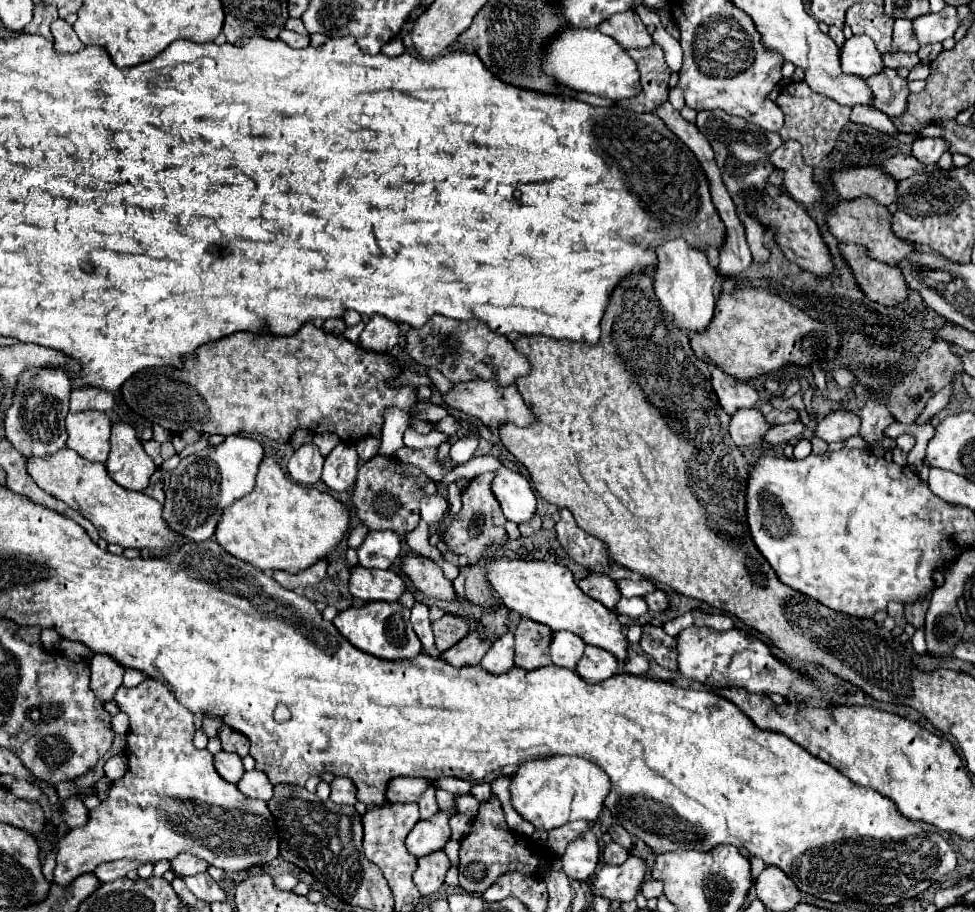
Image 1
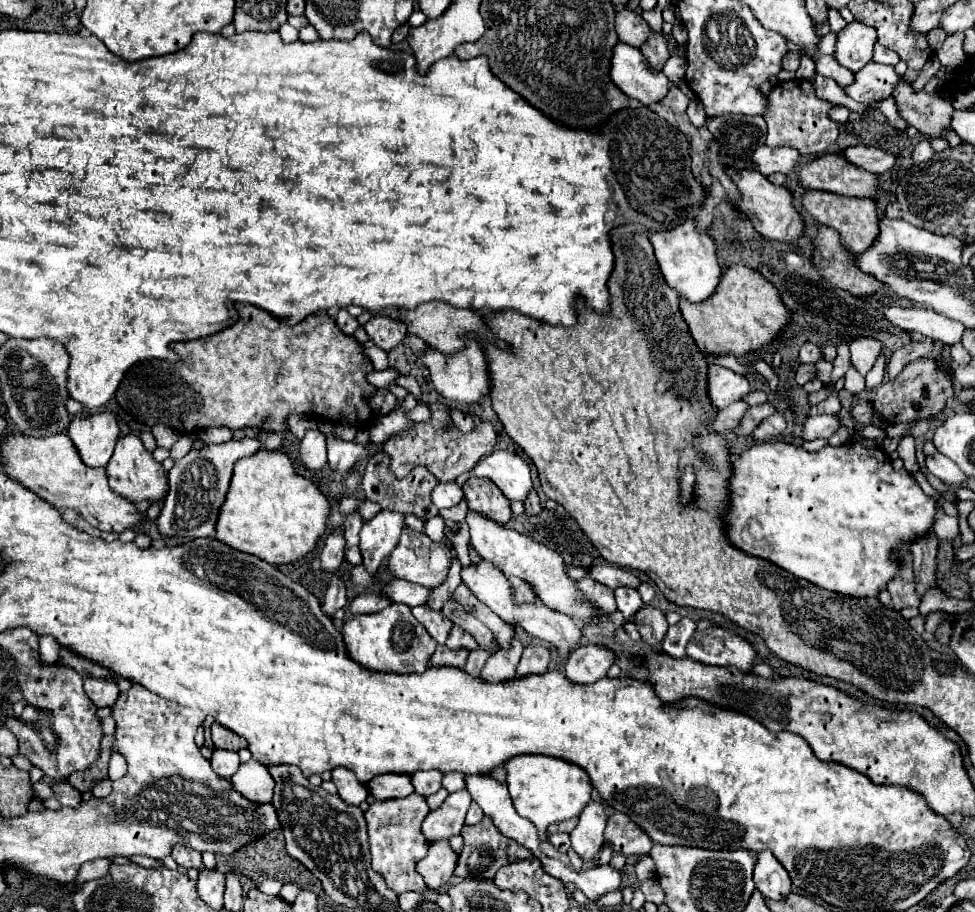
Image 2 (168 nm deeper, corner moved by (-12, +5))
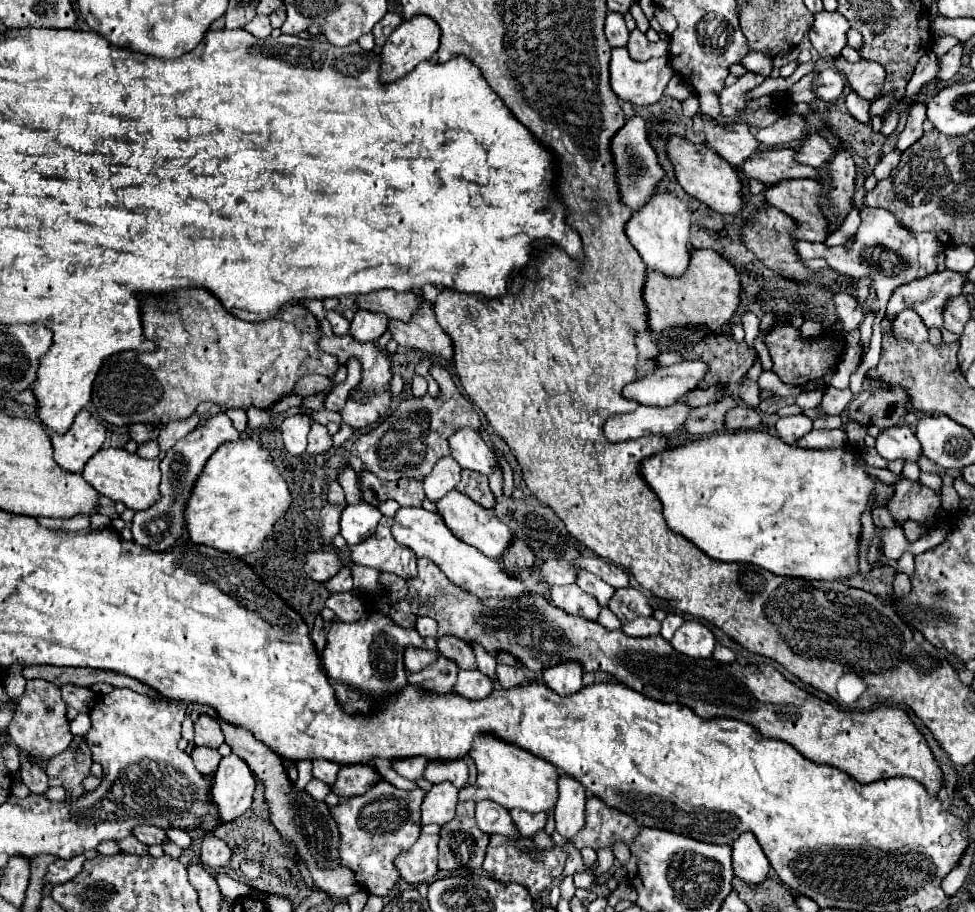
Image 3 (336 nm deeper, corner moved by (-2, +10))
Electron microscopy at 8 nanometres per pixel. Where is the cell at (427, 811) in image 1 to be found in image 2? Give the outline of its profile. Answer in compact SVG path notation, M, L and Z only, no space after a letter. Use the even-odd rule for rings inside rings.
M436 770L412 772L410 780L412 780L412 786L414 786L414 792L418 792L420 796L430 796L430 794L434 794L442 788L442 784L440 784L442 772L436 772Z

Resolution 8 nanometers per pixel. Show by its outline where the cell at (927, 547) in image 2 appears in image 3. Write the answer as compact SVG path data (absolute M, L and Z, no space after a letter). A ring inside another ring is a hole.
M902 479L894 485L894 495L888 503L888 511L898 525L904 525L906 521L924 523L936 513L938 507L940 495L910 479Z

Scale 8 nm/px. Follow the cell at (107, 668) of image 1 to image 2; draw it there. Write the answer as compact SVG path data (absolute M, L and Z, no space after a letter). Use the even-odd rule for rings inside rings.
M86 678L84 692L92 700L92 704L96 704L98 708L112 706L120 694L114 680L98 680L98 678Z

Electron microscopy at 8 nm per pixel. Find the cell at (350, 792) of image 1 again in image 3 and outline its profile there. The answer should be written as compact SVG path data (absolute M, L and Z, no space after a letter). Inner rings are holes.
M312 761L314 763L314 777L328 783L330 787L336 783L336 777L338 777L338 771L340 771L340 765L338 763L330 763L330 761Z

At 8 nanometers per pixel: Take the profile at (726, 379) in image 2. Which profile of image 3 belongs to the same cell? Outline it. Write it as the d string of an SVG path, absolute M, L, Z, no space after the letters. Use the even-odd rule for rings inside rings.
M682 361L682 363L670 365L670 367L658 367L658 371L654 371L654 375L648 375L640 381L626 385L626 391L622 391L622 395L638 401L642 405L670 407L670 405L678 403L682 397L686 397L690 391L698 389L698 383L708 375L708 371L710 371L710 365L704 361Z

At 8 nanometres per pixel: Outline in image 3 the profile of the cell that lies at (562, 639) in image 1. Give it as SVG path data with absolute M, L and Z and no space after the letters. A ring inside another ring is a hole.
M402 507L394 517L392 535L400 545L410 547L418 557L426 557L434 561L444 575L458 585L460 589L468 591L470 595L478 599L508 599L508 597L520 597L528 595L530 589L520 581L512 579L500 565L500 561L486 557L472 545L460 541L444 523L444 519L438 513L430 513L422 507Z

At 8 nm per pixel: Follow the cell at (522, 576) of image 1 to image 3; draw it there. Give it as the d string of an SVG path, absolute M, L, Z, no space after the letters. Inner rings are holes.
M452 491L450 495L442 497L440 501L436 501L438 513L444 517L444 523L450 527L450 531L464 543L470 543L472 547L480 549L486 557L494 557L498 561L502 561L504 553L508 551L508 547L514 541L514 533L510 531L508 525L504 525L502 521L498 521L494 515L488 515L488 509L482 509L478 503L470 501L470 497L462 495L460 491Z

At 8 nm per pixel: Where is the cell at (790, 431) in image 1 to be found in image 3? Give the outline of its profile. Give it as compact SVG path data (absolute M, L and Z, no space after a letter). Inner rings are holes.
M738 405L728 411L726 415L726 429L740 431L740 429L756 429L762 423L762 417L756 409L748 405Z

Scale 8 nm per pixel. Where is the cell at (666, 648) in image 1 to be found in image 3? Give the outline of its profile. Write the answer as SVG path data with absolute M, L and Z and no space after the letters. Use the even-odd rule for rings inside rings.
M626 587L626 589L616 589L614 599L610 601L610 611L622 621L634 621L638 617L650 617L654 613L654 609L650 607L648 599L642 595L642 591L634 589L634 587Z

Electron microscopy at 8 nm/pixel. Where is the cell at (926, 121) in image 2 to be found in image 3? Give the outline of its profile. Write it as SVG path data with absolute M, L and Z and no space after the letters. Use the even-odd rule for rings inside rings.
M834 59L834 65L846 75L848 85L864 99L876 101L882 97L882 87L886 79L886 69L876 61L848 63L846 59Z

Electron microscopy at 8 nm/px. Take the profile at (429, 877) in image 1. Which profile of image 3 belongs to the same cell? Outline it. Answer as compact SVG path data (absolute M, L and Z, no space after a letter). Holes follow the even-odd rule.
M420 835L420 839L398 859L394 865L400 871L400 879L406 883L432 883L438 873L438 835Z

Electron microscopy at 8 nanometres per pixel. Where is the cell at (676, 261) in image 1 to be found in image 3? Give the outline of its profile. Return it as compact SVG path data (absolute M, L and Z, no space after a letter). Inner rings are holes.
M658 193L654 199L650 199L650 205L632 215L632 219L626 225L626 235L644 259L648 269L658 271L666 277L680 277L686 273L690 265L690 227L692 213L688 205L680 201L674 193Z

